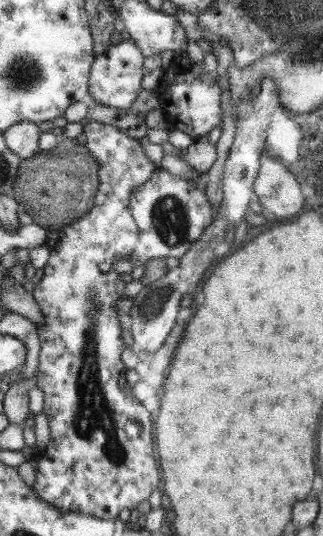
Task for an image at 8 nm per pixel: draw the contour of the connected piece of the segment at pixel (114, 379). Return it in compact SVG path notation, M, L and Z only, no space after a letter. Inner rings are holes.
M89 120L82 133L86 136L83 146L99 166L93 205L74 222L48 234L44 242L50 254L42 267L43 275L34 285L32 293L44 317L43 327L36 329L39 354L35 386L43 392L41 413L46 416L50 429L49 443L34 460L32 489L38 498L59 511L116 519L118 512L124 508L134 512L136 505L146 500L160 482L160 472L152 450L148 412L135 397L132 398L130 386L118 386L124 366L120 359L122 340L114 304L120 301L124 284L114 272L110 272L110 264L123 260L140 241L136 220L132 216L131 196L134 189L144 185L157 168L144 154L138 139L130 138L115 126ZM126 422L138 422L141 433L134 438L127 436L124 432Z

